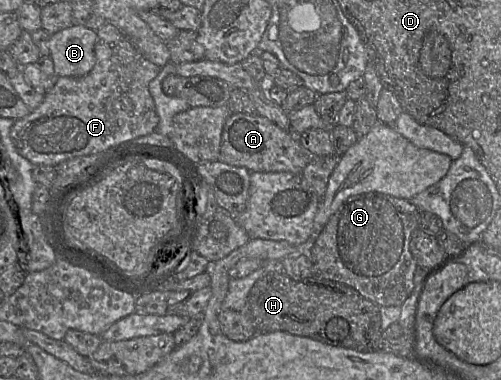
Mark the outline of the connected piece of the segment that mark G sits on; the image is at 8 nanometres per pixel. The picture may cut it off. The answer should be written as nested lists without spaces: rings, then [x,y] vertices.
[[[365,192],[349,197],[338,210],[330,217],[329,221],[319,234],[314,242],[309,256],[313,265],[313,275],[342,283],[344,285],[354,288],[366,299],[372,301],[379,307],[381,306],[401,306],[411,294],[414,289],[414,274],[417,268],[417,262],[410,251],[410,240],[413,232],[420,227],[421,211],[409,200],[403,198],[396,198],[381,192]]]

